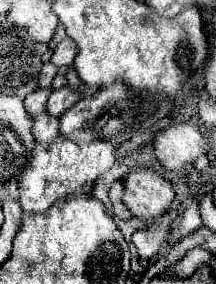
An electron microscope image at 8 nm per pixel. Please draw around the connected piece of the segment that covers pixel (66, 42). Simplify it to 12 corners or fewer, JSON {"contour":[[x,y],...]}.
{"contour":[[64,38],[54,54],[52,62],[70,66],[76,54],[76,44]]}

